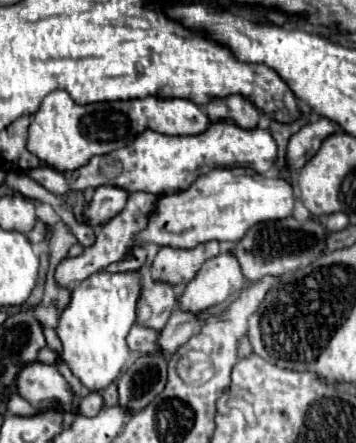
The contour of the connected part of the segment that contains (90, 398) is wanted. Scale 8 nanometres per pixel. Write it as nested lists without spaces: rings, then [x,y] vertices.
[[[88,393],[86,397],[82,397],[80,405],[78,405],[78,411],[84,415],[84,417],[92,417],[92,415],[98,415],[102,409],[102,395],[100,393]]]

